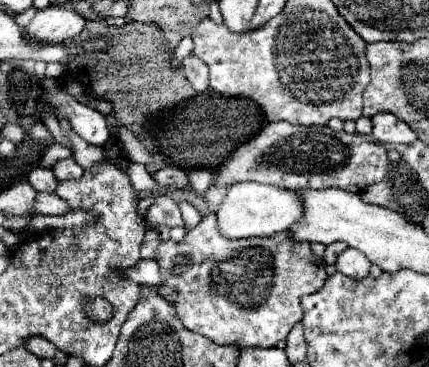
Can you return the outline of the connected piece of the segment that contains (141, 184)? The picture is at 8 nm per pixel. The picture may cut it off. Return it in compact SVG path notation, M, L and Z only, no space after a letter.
M131 164L131 166L127 166L125 168L125 172L127 172L127 176L129 178L133 178L131 182L133 182L133 188L135 190L151 190L153 192L153 196L155 196L155 192L157 192L157 182L151 178L151 174L147 172L147 168L143 166L143 164Z

